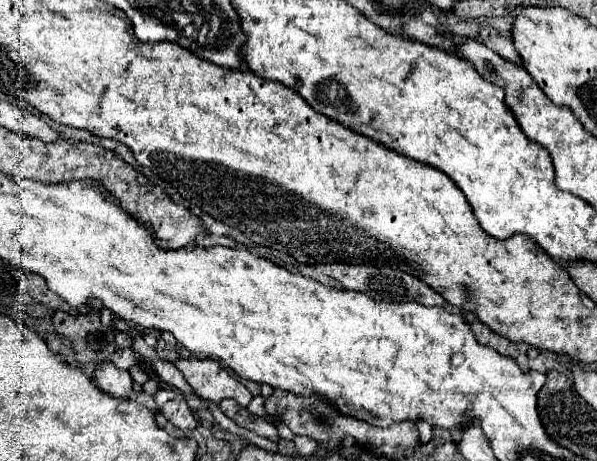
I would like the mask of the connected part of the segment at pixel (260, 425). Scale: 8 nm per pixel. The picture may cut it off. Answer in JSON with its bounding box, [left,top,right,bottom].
[244,415,280,443]

